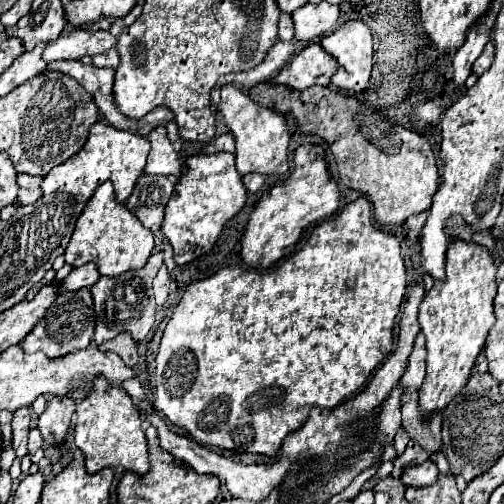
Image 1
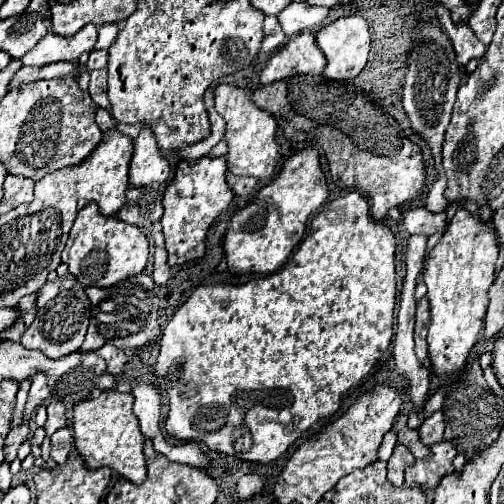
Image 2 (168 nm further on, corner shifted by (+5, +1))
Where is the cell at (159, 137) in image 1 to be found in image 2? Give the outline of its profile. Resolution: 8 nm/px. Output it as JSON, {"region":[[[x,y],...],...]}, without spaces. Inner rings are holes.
{"region":[[[144,128],[134,140],[134,156],[130,162],[130,186],[148,186],[152,182],[166,182],[170,178],[170,164],[160,154],[154,134]]]}

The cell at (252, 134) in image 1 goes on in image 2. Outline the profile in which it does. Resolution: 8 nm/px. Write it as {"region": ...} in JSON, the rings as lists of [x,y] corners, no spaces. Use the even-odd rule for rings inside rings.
{"region":[[[232,84],[216,86],[216,110],[226,120],[226,142],[228,142],[228,170],[238,176],[270,178],[278,162],[278,144],[276,144],[276,120],[270,112],[252,104],[246,92]]]}

